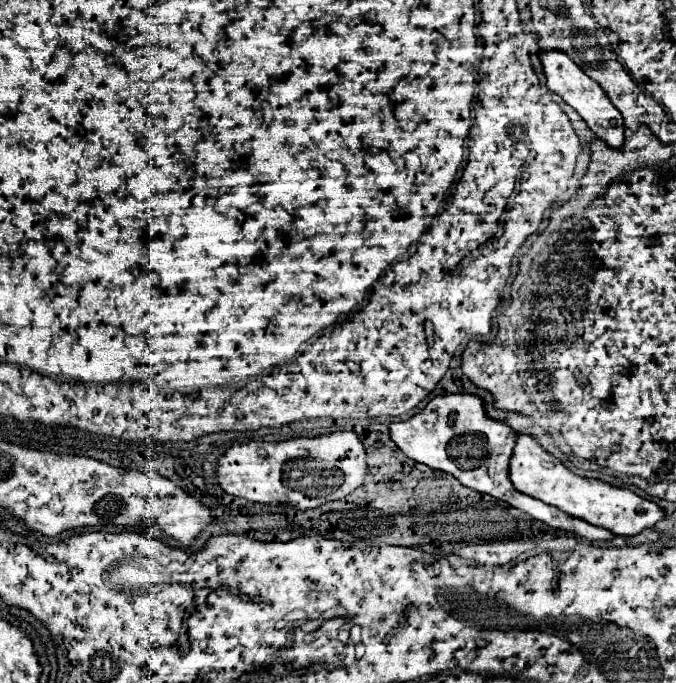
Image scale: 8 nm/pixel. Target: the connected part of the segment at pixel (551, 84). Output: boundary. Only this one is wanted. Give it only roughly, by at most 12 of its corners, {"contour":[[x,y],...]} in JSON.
{"contour":[[539,49],[547,87],[609,147],[623,117],[565,53]]}

